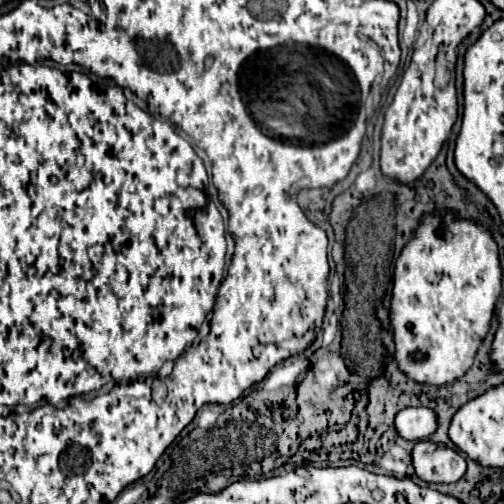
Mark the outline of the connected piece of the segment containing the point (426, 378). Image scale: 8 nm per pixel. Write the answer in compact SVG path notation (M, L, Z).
M451 212L443 218L443 222L427 214L395 262L391 324L395 330L399 368L415 382L435 386L449 384L463 376L471 368L475 352L489 330L501 292L499 252L491 234L475 222L455 218Z

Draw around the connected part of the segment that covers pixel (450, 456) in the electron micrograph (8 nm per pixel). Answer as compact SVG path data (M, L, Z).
M419 440L415 444L413 466L417 476L425 482L457 482L467 470L461 452L431 440Z

